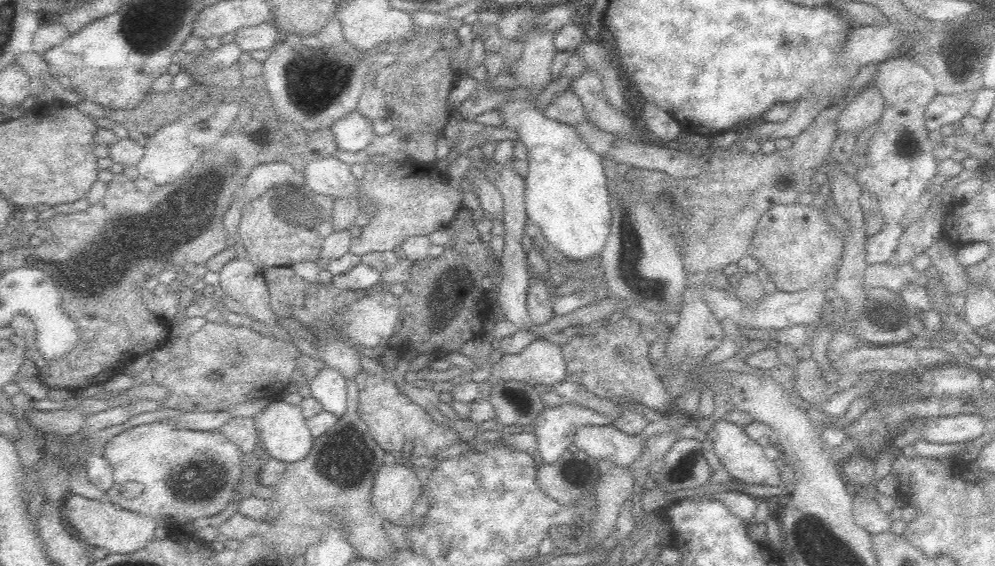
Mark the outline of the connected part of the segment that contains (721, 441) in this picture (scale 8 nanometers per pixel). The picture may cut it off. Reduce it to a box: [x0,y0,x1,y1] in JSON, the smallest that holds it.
[707,420,781,490]

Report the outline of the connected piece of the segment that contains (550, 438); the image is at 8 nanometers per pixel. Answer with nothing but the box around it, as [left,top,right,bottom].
[530,403,615,464]

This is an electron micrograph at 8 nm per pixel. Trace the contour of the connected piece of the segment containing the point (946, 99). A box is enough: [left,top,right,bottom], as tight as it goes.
[925,94,974,134]

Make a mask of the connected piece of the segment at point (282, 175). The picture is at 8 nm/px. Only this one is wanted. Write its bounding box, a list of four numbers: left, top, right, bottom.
[234,162,303,198]

